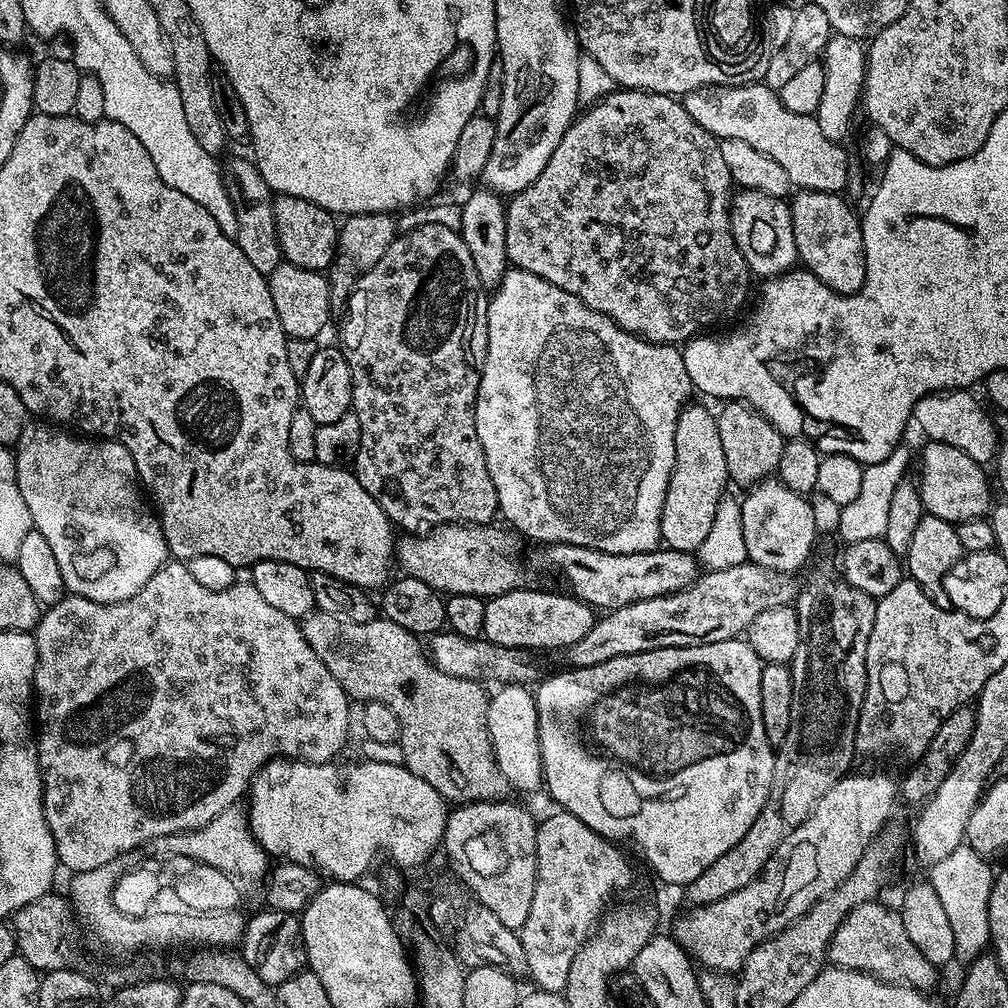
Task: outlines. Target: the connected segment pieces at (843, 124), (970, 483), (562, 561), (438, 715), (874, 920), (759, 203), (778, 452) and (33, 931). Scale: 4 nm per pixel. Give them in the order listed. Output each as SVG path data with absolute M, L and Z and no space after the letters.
M832 35L826 42L822 53L824 81L822 82L822 102L818 102L815 118L818 127L826 138L837 142L847 141L848 131L852 128L852 119L862 104L864 79L868 58L863 43L849 36Z
M937 440L925 443L924 453L920 456L919 494L927 515L942 518L958 525L963 520L978 520L989 515L994 503L992 488L988 485L985 465L978 463L970 454L954 450Z
M549 544L543 552L545 566L564 575L568 583L567 591L596 610L621 608L646 598L665 596L689 588L698 575L698 560L693 553L675 552L667 546L642 554L606 554L586 546Z
M314 610L304 617L300 629L306 642L310 642L310 650L322 658L322 666L338 678L338 686L342 686L353 701L373 700L394 710L400 727L398 743L404 755L403 765L418 774L422 782L430 782L438 794L456 806L472 804L475 800L502 800L509 795L510 789L502 770L498 770L486 726L490 696L487 691L484 693L484 684L480 680L458 678L438 670L438 666L432 664L421 637L383 618L363 624Z
M880 903L863 904L846 914L846 918L830 938L827 963L837 968L867 972L878 980L890 984L903 984L915 988L917 992L931 993L931 988L936 984L937 965L922 958L918 946L914 946L914 942L906 938L899 911L895 907L887 908Z
M746 188L737 191L730 201L730 226L734 234L734 242L744 256L748 271L753 277L782 276L785 272L791 272L797 267L794 222L787 199L762 194L762 190Z
M733 400L721 408L724 409L717 411L715 417L718 438L722 438L729 481L746 490L775 473L778 458L782 458L782 446L786 438L757 408L751 408L743 400Z
M55 891L42 894L34 898L26 906L22 906L20 911L12 913L10 923L16 935L16 950L19 956L30 966L35 968L37 973L53 972L63 968L83 969L84 954L72 946L72 940L68 935L72 932L74 925L74 913L71 903L60 896L56 896Z

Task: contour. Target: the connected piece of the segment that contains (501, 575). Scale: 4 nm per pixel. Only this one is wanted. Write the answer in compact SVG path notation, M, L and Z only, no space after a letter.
M437 524L423 534L404 534L395 541L394 560L401 573L426 582L426 586L435 588L441 594L474 594L491 598L521 587L525 583L524 568L516 561L515 531L507 527L496 528L491 524Z

